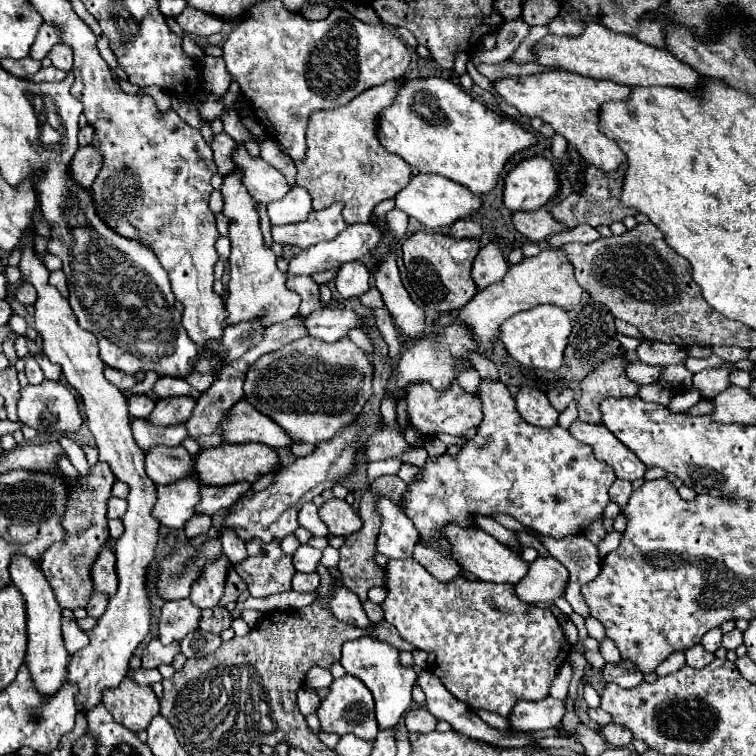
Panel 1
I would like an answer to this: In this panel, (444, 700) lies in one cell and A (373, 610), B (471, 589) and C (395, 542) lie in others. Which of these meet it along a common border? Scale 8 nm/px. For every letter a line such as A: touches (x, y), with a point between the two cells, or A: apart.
A: apart
B: touches (450, 692)
C: apart

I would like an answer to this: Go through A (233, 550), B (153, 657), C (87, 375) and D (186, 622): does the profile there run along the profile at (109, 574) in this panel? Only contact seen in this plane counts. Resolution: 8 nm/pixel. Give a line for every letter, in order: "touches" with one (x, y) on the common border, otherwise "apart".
A: apart
B: apart
C: touches (115, 569)
D: apart

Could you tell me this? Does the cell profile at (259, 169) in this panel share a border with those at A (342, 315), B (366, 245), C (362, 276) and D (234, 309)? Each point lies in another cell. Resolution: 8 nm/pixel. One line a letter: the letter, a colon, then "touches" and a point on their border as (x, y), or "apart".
A: apart
B: apart
C: apart
D: touches (245, 185)

